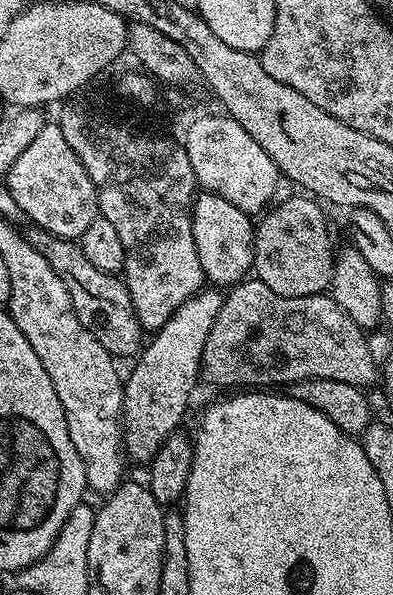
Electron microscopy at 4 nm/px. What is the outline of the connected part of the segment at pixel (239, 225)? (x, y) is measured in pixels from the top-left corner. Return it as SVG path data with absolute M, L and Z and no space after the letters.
M200 191L191 210L193 242L197 246L197 258L203 267L203 275L212 285L227 290L243 283L252 275L255 267L255 228L248 213L237 210L233 202L225 202L212 192Z

